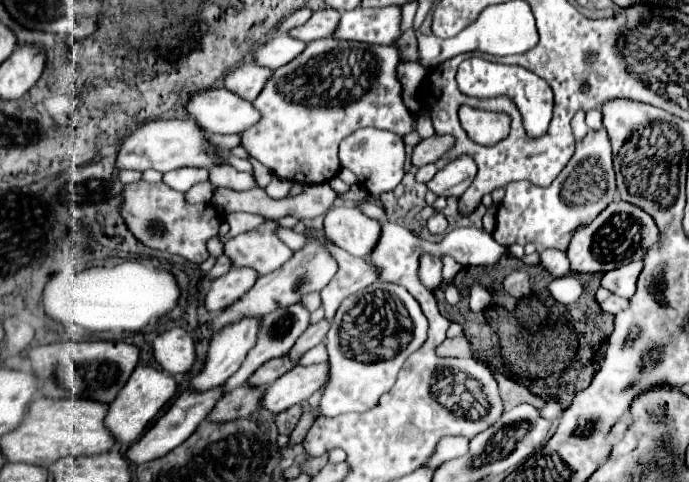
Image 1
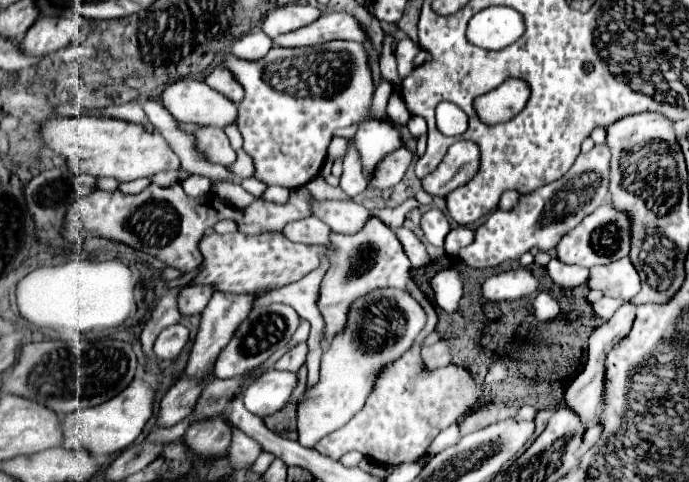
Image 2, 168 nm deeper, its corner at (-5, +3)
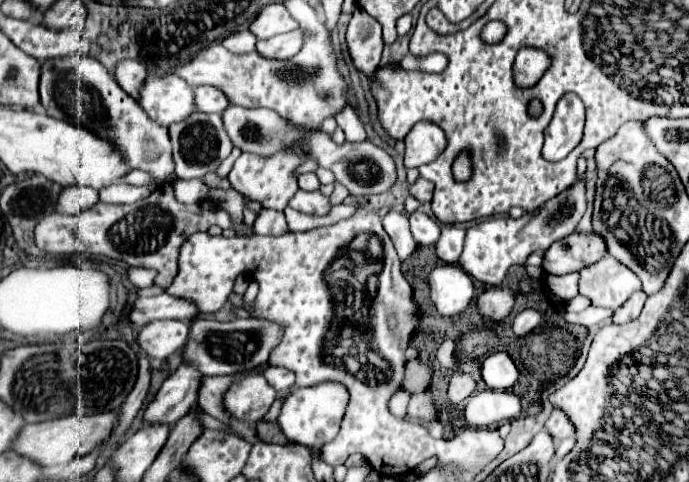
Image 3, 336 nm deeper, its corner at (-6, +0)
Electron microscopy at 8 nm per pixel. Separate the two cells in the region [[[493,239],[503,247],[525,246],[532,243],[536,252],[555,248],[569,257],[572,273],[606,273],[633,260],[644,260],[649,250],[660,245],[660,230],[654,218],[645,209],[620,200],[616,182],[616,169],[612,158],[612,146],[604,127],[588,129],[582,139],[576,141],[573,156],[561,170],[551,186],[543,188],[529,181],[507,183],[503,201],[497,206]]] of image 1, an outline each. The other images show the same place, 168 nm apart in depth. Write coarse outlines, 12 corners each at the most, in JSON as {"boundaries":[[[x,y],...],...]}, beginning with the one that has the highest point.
{"boundaries":[[[588,129],[551,186],[507,183],[493,239],[566,253],[618,198]],[[615,199],[574,233],[572,273],[606,273],[660,245],[645,209]]]}

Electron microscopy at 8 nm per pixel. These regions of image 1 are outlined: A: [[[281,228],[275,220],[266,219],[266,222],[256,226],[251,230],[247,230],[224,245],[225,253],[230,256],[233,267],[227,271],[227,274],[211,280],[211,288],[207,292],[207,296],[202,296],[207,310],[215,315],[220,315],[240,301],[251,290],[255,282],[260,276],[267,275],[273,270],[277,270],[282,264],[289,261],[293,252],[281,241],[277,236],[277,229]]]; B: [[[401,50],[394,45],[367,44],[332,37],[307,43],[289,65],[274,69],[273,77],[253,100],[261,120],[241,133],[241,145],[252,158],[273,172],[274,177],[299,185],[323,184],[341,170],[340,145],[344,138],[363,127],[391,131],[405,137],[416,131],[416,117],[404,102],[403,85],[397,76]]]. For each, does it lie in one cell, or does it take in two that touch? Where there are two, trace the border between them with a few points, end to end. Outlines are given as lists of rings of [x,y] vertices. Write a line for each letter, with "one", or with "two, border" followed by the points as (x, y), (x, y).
A: two, border (233, 267), (249, 266), (260, 275)
B: one

